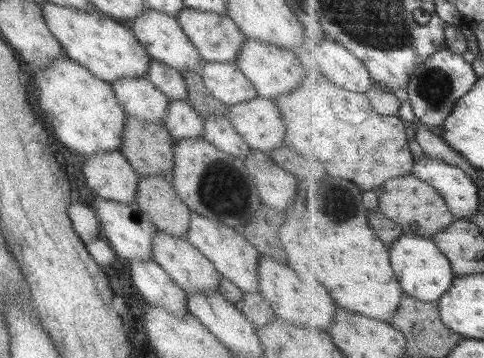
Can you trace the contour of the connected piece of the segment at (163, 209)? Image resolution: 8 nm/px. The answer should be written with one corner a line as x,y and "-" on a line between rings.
139,174
135,202
158,230
177,236
176,238
183,237
187,232
192,212
177,196
171,180
162,175

